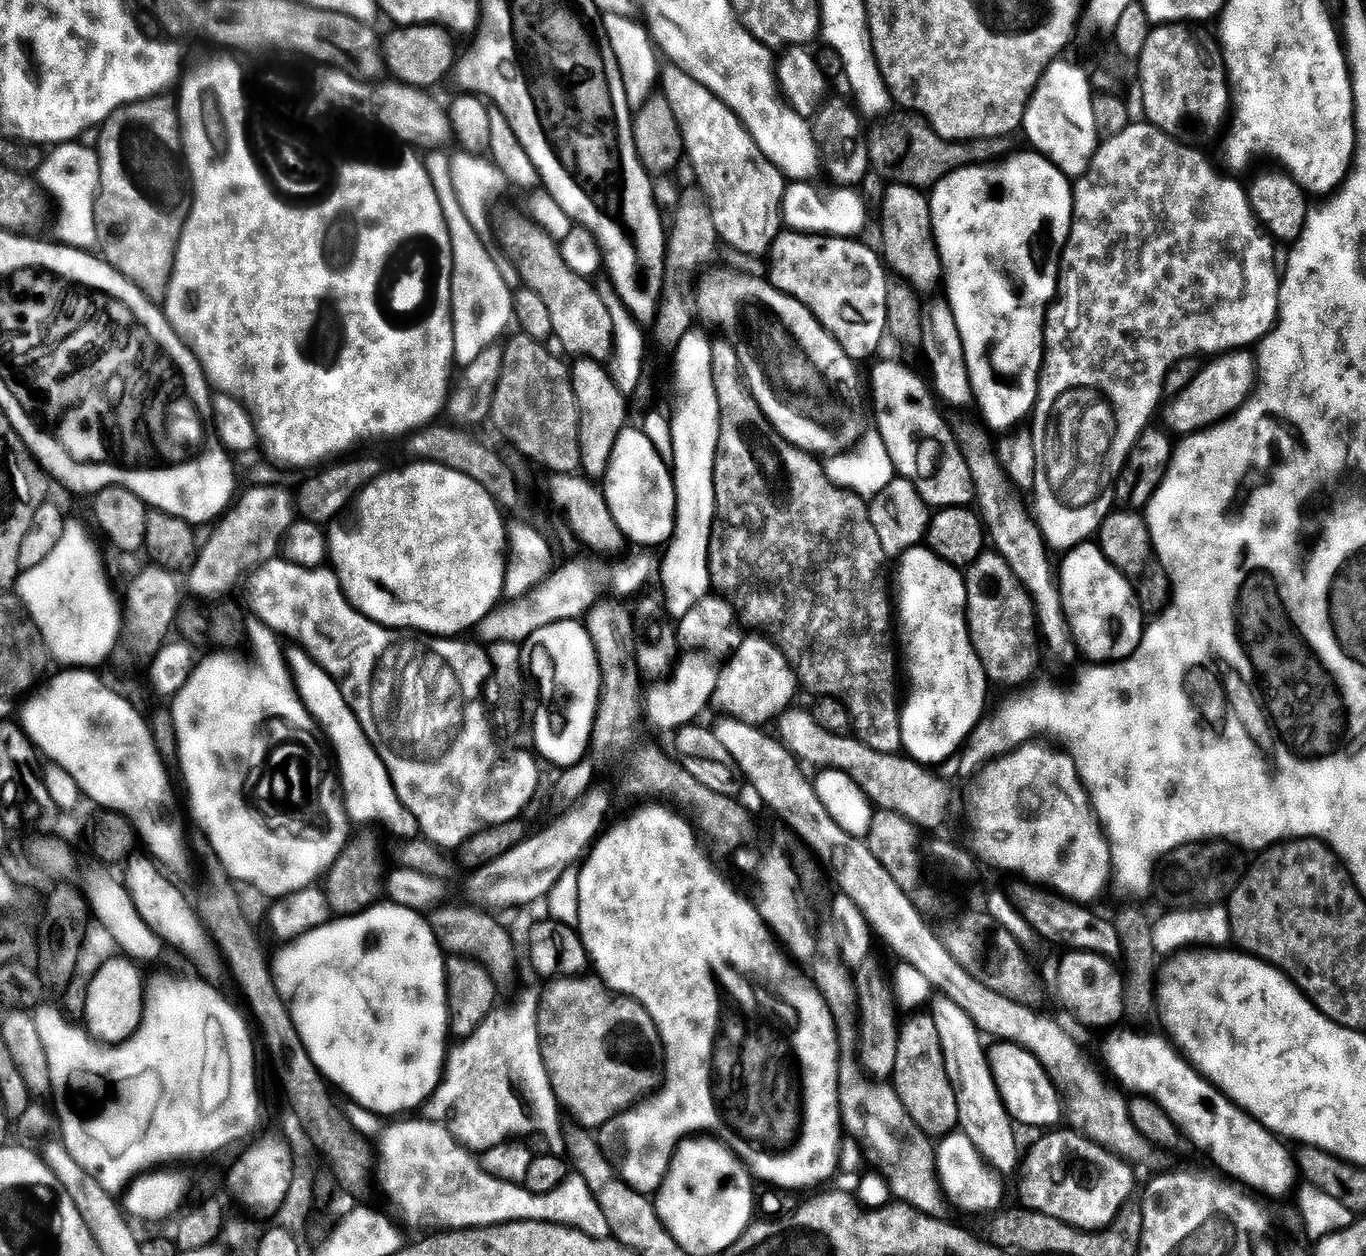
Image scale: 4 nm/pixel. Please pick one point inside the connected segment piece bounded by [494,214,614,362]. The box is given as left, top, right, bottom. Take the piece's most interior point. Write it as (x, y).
(579, 319)

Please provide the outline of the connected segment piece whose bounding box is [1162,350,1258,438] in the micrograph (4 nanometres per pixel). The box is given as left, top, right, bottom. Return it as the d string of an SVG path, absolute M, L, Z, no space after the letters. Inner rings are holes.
M1233 350L1217 355L1201 367L1194 382L1190 382L1186 390L1171 397L1163 405L1163 427L1180 438L1194 432L1203 432L1205 428L1211 428L1212 425L1232 417L1248 401L1249 396L1253 395L1257 383L1256 357L1251 351Z

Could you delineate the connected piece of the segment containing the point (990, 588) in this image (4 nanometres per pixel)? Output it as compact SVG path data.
M985 550L973 564L968 565L964 585L968 591L968 633L989 681L993 685L1001 684L1004 688L1012 688L1008 690L1016 690L1027 685L1040 664L1040 648L1042 652L1036 604L1032 601L1031 594L1024 589L1014 570L1006 566L1006 558L1002 558L994 550Z

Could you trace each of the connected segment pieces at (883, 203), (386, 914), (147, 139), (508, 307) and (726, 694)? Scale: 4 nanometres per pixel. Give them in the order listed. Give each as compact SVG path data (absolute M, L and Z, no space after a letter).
M895 182L887 185L880 200L880 244L882 259L893 273L917 290L941 283L944 267L932 229L932 202L921 189Z
M377 902L372 907L360 912L357 916L346 916L333 919L321 928L307 932L305 936L285 943L274 959L278 962L278 978L284 972L284 992L281 997L290 1005L292 1021L316 1064L316 1069L329 1085L341 1088L353 1101L353 1105L375 1112L381 1118L396 1118L401 1114L412 1114L436 1093L436 1088L444 1078L444 1066L450 1051L450 1029L448 1027L448 987L446 986L446 953L441 948L434 934L431 923L421 913L410 910L406 906L398 906L391 902Z
M161 94L152 96L148 100L135 100L133 104L128 104L125 108L119 108L109 120L104 121L99 129L99 132L101 131L100 144L98 143L100 153L100 193L96 196L96 242L99 255L107 260L110 266L114 266L114 270L118 270L130 282L134 282L134 286L138 286L138 290L142 290L142 294L146 294L146 298L157 302L163 302L168 293L172 267L176 261L176 251L180 245L182 230L188 220L188 213L192 211L190 181L189 174L186 171L184 141L177 112L177 101L172 98L167 100L168 98L167 95Z
M432 150L423 157L424 169L428 172L430 182L434 182L434 194L438 194L438 206L446 218L446 226L452 243L452 325L454 326L455 363L461 369L470 366L482 350L497 343L500 335L513 323L512 298L514 288L504 281L500 268L494 257L484 245L485 237L470 226L466 210L458 202L454 182L450 178L450 156L444 150Z
M748 634L741 639L738 650L723 665L716 676L716 689L712 695L711 707L717 708L721 717L740 720L757 726L779 721L785 712L793 707L792 699L798 693L796 671L790 666L776 644L763 634Z

